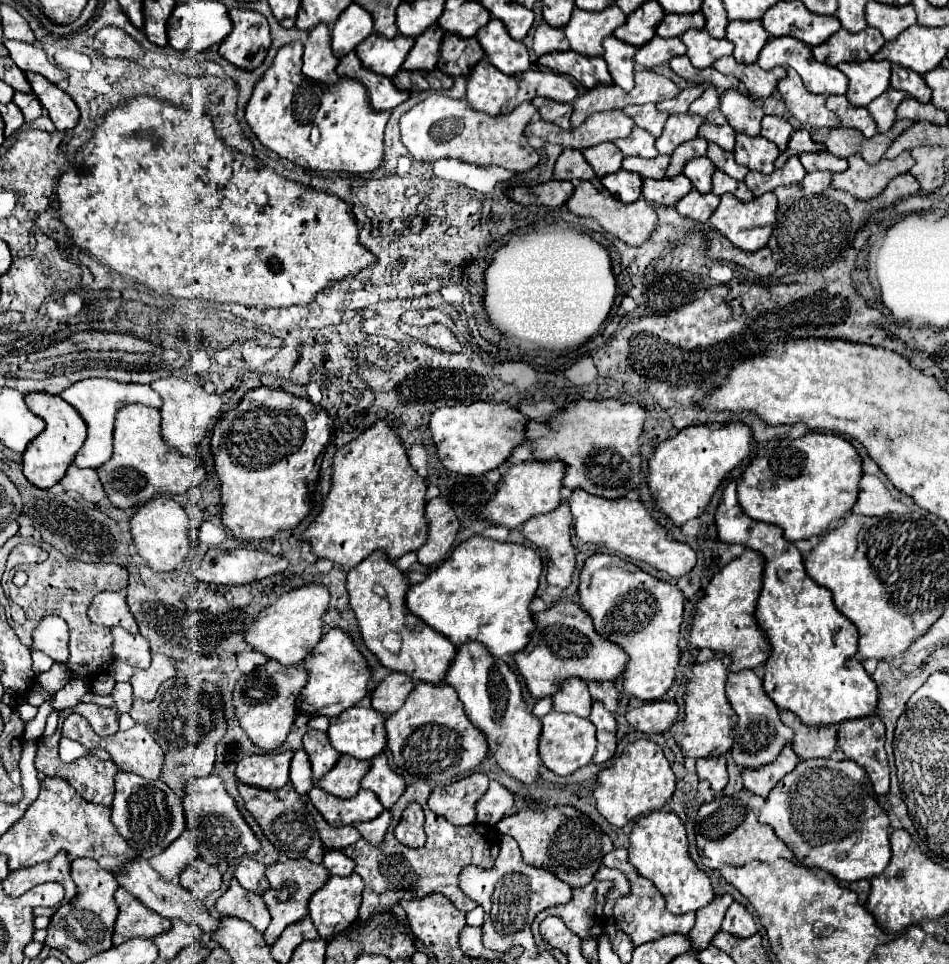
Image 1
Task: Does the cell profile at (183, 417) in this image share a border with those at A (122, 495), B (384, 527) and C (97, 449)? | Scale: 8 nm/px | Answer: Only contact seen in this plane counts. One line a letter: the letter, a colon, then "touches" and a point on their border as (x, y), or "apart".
A: touches (161, 432)
B: apart
C: touches (158, 394)

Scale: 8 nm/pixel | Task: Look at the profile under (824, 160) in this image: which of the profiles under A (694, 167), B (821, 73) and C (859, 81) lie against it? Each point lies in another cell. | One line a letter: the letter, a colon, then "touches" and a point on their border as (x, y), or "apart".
A: apart
B: apart
C: apart

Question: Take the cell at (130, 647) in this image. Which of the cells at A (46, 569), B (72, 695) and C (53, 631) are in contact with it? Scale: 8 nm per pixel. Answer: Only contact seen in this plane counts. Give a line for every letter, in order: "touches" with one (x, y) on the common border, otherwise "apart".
A: touches (112, 643)
B: apart
C: apart

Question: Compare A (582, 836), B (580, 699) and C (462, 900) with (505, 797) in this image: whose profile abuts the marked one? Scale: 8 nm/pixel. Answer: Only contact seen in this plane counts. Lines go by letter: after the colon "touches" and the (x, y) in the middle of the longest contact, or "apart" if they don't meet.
A: touches (501, 819)
B: apart
C: touches (485, 824)

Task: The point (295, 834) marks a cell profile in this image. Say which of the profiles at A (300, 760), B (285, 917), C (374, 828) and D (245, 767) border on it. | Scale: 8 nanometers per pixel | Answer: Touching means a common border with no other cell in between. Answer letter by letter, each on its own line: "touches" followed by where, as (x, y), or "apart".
A: touches (296, 789)
B: touches (307, 859)
C: apart
D: touches (261, 788)

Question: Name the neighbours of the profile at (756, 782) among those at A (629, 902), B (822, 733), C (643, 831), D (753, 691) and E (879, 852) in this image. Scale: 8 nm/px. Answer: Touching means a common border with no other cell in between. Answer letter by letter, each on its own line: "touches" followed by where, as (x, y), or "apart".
A: apart
B: touches (794, 751)
C: apart
D: touches (767, 762)
E: touches (781, 778)

